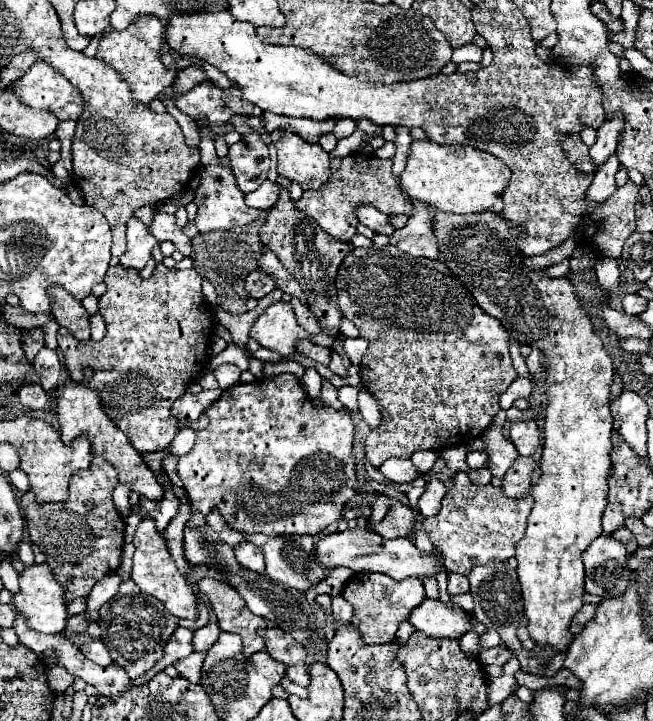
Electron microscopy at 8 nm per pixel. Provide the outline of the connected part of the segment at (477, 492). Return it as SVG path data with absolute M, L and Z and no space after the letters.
M456 472L450 480L452 484L442 498L440 512L436 516L424 518L422 522L430 542L446 558L446 568L450 572L468 576L474 566L512 558L526 530L526 518L532 508L532 494L528 492L522 498L508 498L502 494L502 488L492 484L474 486L466 472Z

